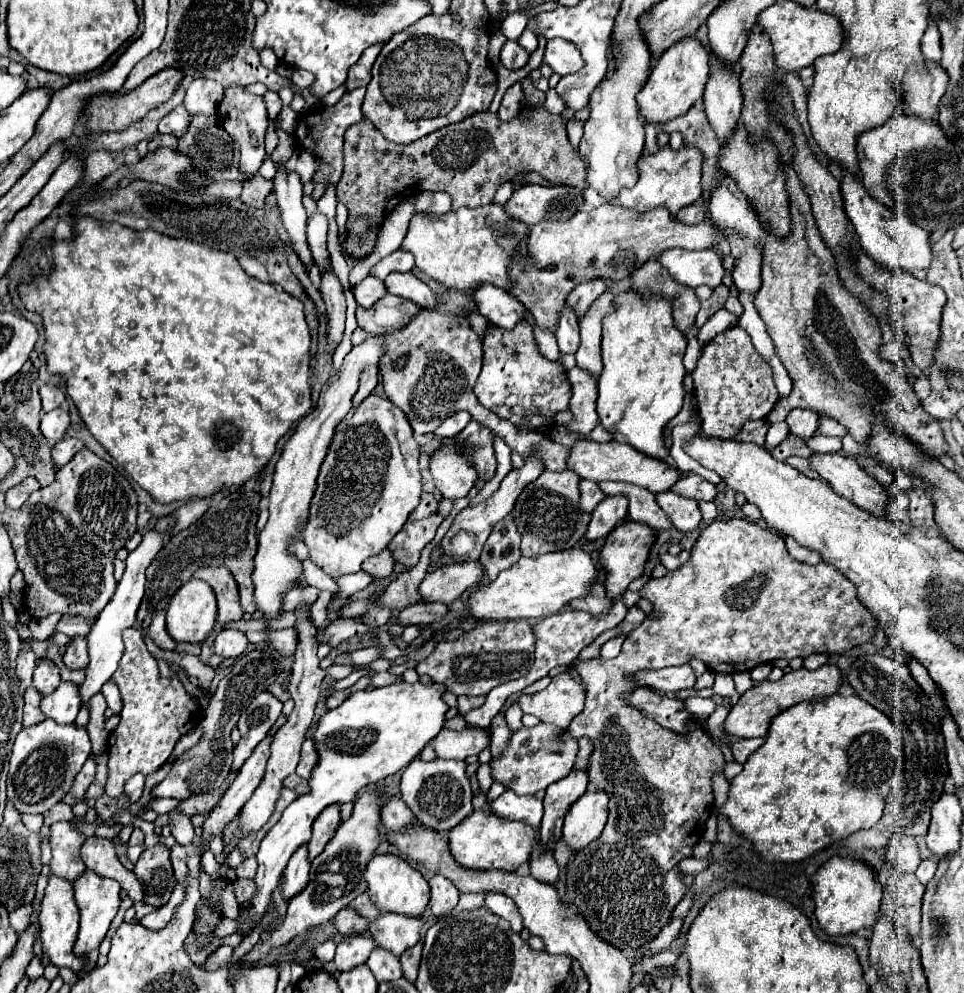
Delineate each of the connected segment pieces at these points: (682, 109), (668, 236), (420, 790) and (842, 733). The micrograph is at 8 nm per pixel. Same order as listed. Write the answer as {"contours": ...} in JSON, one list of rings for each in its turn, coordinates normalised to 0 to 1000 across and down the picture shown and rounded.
{"contours":[[[[711,37],[706,39],[706,43],[698,43],[698,47],[690,51],[690,55],[686,55],[686,59],[677,65],[671,84],[661,94],[663,116],[673,124],[684,126],[713,114],[713,110],[729,96],[733,80],[735,80],[733,47],[721,37]]],[[[630,204],[611,215],[601,212],[588,223],[565,221],[549,229],[549,239],[540,245],[549,257],[538,261],[534,255],[528,265],[528,295],[545,307],[559,329],[576,333],[578,317],[586,307],[588,295],[596,287],[617,279],[638,285],[650,281],[673,259],[682,259],[690,251],[738,251],[746,241],[748,233],[740,225],[717,229],[696,221],[688,208],[663,217],[661,212],[650,212],[644,206]]],[[[428,764],[424,772],[420,772],[416,780],[416,805],[428,817],[428,821],[445,835],[451,837],[468,837],[476,831],[482,823],[491,819],[489,811],[489,791],[482,782],[482,768],[480,766],[437,766]]],[[[866,698],[866,700],[858,700],[858,702],[852,702],[852,704],[845,704],[845,706],[831,706],[831,708],[823,710],[823,712],[810,716],[806,722],[802,722],[802,728],[798,730],[794,748],[775,764],[775,768],[771,770],[771,776],[756,787],[758,789],[756,805],[746,815],[746,819],[750,819],[758,827],[758,831],[760,831],[760,835],[765,839],[769,839],[769,841],[773,841],[775,845],[781,847],[781,851],[789,859],[791,867],[827,869],[827,867],[833,867],[839,861],[856,855],[858,851],[881,843],[883,839],[887,839],[891,835],[906,833],[914,825],[918,803],[924,797],[924,784],[930,780],[930,768],[935,766],[935,762],[937,762],[937,746],[935,746],[935,740],[933,740],[930,732],[926,730],[926,726],[920,720],[916,720],[912,714],[901,710],[899,706],[891,704],[889,700],[874,702],[874,700]]]]}

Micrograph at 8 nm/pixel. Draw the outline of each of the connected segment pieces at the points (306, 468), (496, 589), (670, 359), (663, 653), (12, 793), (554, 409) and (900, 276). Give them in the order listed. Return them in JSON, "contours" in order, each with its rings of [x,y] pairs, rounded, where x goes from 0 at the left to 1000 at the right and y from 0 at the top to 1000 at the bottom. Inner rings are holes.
{"contours":[[[[381,337],[381,341],[374,347],[368,347],[364,355],[358,360],[356,370],[350,378],[345,378],[339,388],[333,394],[329,412],[323,414],[318,420],[314,420],[302,438],[302,442],[296,446],[296,452],[291,456],[291,462],[285,468],[283,478],[283,490],[279,496],[279,525],[275,533],[269,537],[269,551],[265,559],[265,571],[262,571],[262,601],[267,615],[273,617],[273,625],[287,623],[294,617],[294,603],[296,597],[304,591],[310,591],[314,587],[314,567],[300,555],[302,545],[314,545],[314,531],[321,519],[321,507],[325,503],[327,484],[331,478],[331,470],[339,458],[341,444],[345,440],[348,428],[362,416],[364,412],[364,400],[368,398],[372,390],[372,378],[381,368],[391,368],[399,349],[399,339],[393,337]]],[[[601,551],[557,561],[540,561],[530,573],[520,575],[513,585],[493,593],[487,599],[487,621],[495,625],[530,625],[574,619],[592,603],[605,601],[609,597],[611,587],[617,583],[617,577],[619,573],[615,569],[613,559]]],[[[659,293],[640,297],[640,313],[630,317],[626,325],[626,374],[621,378],[619,402],[621,426],[636,442],[684,464],[692,464],[694,460],[688,448],[688,430],[709,410],[711,349],[713,343],[698,325],[694,301],[675,299],[667,303]],[[644,408],[650,408],[646,420]]],[[[758,523],[758,525],[740,525],[725,541],[725,545],[721,547],[719,555],[717,555],[717,563],[709,569],[704,569],[700,575],[692,575],[686,583],[679,583],[675,581],[669,591],[665,593],[665,601],[673,603],[677,609],[679,609],[679,615],[684,615],[684,623],[682,625],[675,625],[675,623],[669,623],[659,635],[655,635],[646,648],[646,654],[644,658],[638,662],[638,664],[596,664],[594,666],[594,674],[603,680],[605,688],[607,688],[607,696],[609,696],[609,702],[607,702],[607,714],[594,722],[592,730],[590,730],[590,738],[596,740],[596,744],[601,742],[609,742],[613,748],[615,748],[615,758],[607,770],[607,778],[611,782],[611,793],[615,795],[626,795],[630,801],[632,801],[632,827],[623,839],[623,843],[615,849],[611,849],[611,853],[605,855],[603,863],[601,865],[594,865],[592,869],[592,875],[588,877],[588,895],[590,895],[590,901],[594,905],[594,909],[599,911],[599,917],[607,923],[607,927],[611,927],[611,934],[623,944],[628,946],[630,950],[642,954],[644,958],[657,958],[657,956],[663,956],[667,954],[669,950],[673,950],[675,946],[682,944],[682,940],[686,938],[686,934],[692,932],[694,923],[696,923],[696,917],[698,913],[704,909],[704,905],[713,899],[713,893],[709,889],[709,883],[706,879],[702,877],[702,869],[711,863],[717,863],[717,855],[719,851],[727,845],[727,839],[731,837],[731,827],[740,815],[740,780],[742,778],[748,778],[752,774],[752,762],[750,762],[750,756],[738,748],[738,744],[731,740],[731,736],[717,726],[717,738],[709,744],[706,740],[682,730],[679,726],[671,724],[663,714],[659,714],[655,708],[652,708],[652,700],[657,698],[657,694],[661,694],[663,690],[657,686],[657,680],[661,676],[667,676],[667,674],[688,674],[688,672],[694,672],[694,670],[709,670],[715,666],[715,662],[723,662],[727,666],[733,668],[735,676],[740,678],[767,678],[767,676],[779,676],[781,672],[789,670],[789,668],[798,668],[802,664],[825,664],[825,662],[839,662],[843,658],[860,658],[860,660],[872,660],[877,656],[881,656],[883,652],[887,650],[893,650],[893,648],[899,648],[906,637],[908,637],[908,621],[904,619],[904,615],[891,607],[891,601],[889,601],[889,595],[887,595],[887,589],[877,581],[872,579],[872,575],[868,575],[868,571],[852,565],[848,569],[837,569],[837,567],[831,567],[831,565],[825,565],[818,557],[816,557],[816,551],[814,551],[814,543],[796,535],[794,531],[781,527],[781,525],[775,525],[775,523]]],[[[47,724],[34,732],[24,732],[9,764],[7,805],[20,819],[47,819],[72,799],[76,784],[84,776],[92,758],[92,738],[78,728],[61,730],[55,728],[55,724]]],[[[547,321],[536,325],[530,333],[520,329],[505,329],[501,339],[501,372],[491,390],[495,402],[513,418],[538,428],[545,434],[567,438],[576,418],[590,412],[592,388],[580,364],[563,360],[555,347],[553,333]]],[[[891,249],[885,251],[887,263],[889,263],[889,275],[910,293],[916,293],[922,297],[922,313],[924,313],[924,323],[926,329],[930,333],[941,333],[943,339],[943,353],[947,360],[947,366],[953,372],[962,372],[970,366],[970,353],[972,353],[972,345],[976,339],[976,317],[978,317],[978,309],[982,305],[980,301],[980,293],[976,293],[976,289],[966,287],[962,283],[953,283],[949,281],[945,275],[941,273],[922,273],[912,269],[908,263],[904,263]]]]}

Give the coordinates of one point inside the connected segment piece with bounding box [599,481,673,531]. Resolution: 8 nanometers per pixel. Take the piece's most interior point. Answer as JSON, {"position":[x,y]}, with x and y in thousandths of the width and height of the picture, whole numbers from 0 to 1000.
{"position":[666,510]}

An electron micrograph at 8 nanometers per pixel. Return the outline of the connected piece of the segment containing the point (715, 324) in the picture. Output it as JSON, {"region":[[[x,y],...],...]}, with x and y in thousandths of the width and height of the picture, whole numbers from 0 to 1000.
{"region":[[[752,310],[747,311],[725,331],[725,337],[723,337],[725,347],[733,347],[744,335],[748,335],[760,327],[765,327],[765,319],[760,319],[760,316]]]}

